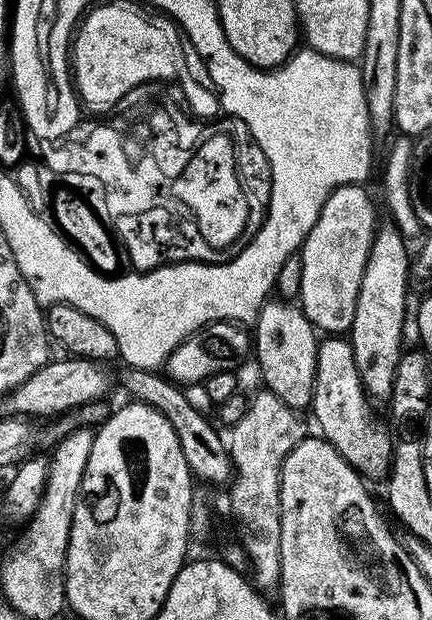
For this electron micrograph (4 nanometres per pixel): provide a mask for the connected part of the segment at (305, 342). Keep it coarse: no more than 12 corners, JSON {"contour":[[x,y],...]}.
{"contour":[[270,298],[251,344],[264,387],[313,403],[318,333],[296,303]]}

